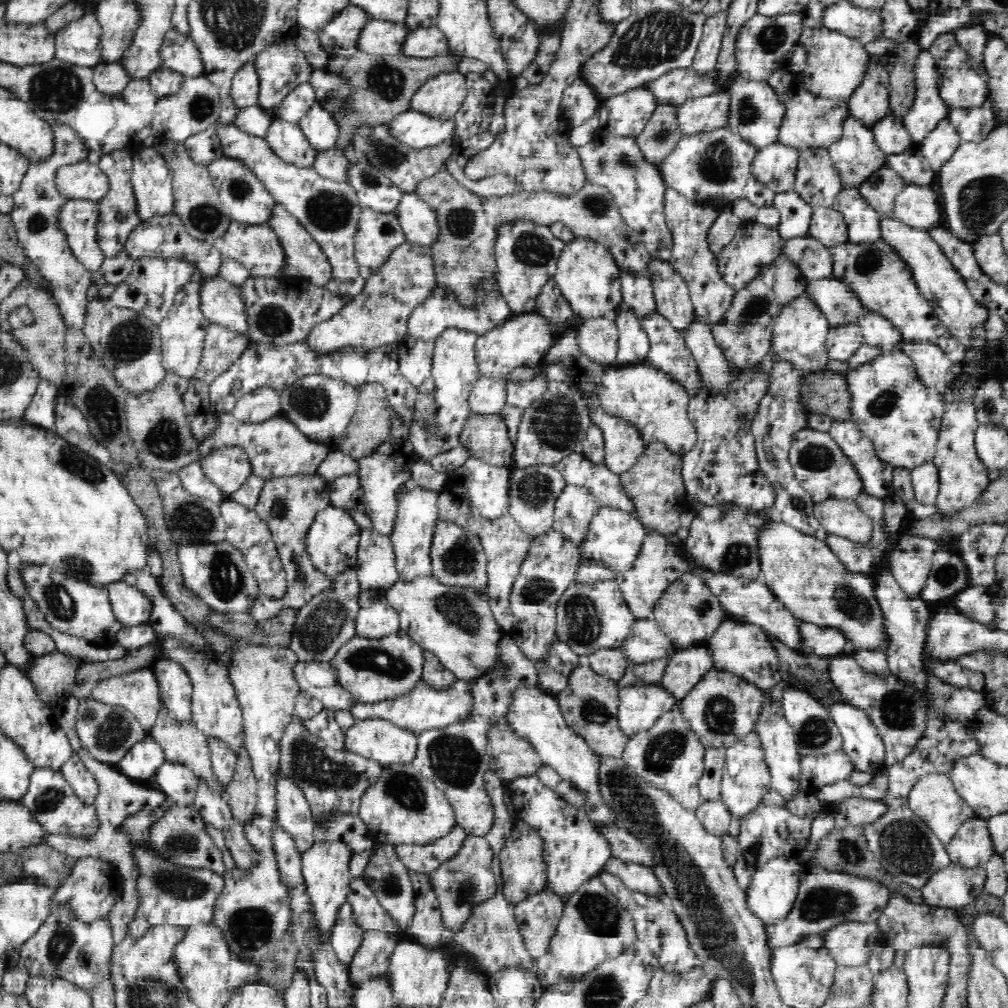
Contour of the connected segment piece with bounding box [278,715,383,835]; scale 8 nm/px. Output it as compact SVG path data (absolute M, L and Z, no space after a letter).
M296 715L284 724L278 740L280 780L288 780L301 788L315 818L317 829L332 832L332 823L339 816L359 816L360 798L366 787L373 784L383 767L364 756L352 752L345 745L332 746L308 730Z

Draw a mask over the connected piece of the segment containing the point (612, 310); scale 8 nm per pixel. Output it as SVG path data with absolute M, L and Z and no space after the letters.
M575 238L567 244L553 279L570 304L578 325L613 318L624 306L620 267L606 247L590 239Z

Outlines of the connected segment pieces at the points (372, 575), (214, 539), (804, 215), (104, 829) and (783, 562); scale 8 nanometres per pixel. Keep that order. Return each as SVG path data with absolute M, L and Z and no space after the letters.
M359 528L359 531L355 569L361 588L381 592L399 576L391 538L373 528Z
M151 469L150 473L159 490L164 511L164 522L170 533L170 541L172 541L172 545L176 547L176 550L190 545L211 545L226 541L227 524L221 515L221 505L207 498L200 498L186 492L180 484L176 471L168 472L160 469Z
M796 191L775 195L772 207L780 213L781 221L776 227L783 239L808 234L813 209L796 194Z
M83 747L72 748L72 754L78 757L78 761L92 774L96 782L98 793L96 794L93 805L95 806L100 822L99 829L95 835L92 835L90 838L75 838L74 836L46 833L41 837L41 843L77 861L94 857L95 859L108 862L115 867L119 880L120 896L108 921L112 929L114 942L118 944L118 942L127 935L127 924L133 919L133 913L136 911L137 906L136 891L132 888L132 857L128 855L131 837L122 832L121 823L124 822L126 818L134 816L134 814L138 814L138 812L142 812L142 810L144 810L144 812L151 812L153 809L159 808L168 798L166 794L160 790L158 791L152 787L145 786L140 781L136 782L130 777L119 773L117 769L106 767L104 764L101 764L100 761L92 758L90 753Z
M777 520L761 534L762 579L772 589L776 598L797 620L810 622L819 627L828 627L840 631L847 642L848 654L862 651L887 652L891 647L891 633L887 632L887 623L882 607L875 595L873 577L849 572L840 562L827 541L805 535Z

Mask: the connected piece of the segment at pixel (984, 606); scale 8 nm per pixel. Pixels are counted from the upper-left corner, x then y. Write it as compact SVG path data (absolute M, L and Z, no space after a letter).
M969 586L947 602L948 607L952 607L952 611L956 611L956 614L961 617L984 624L985 621L994 618L992 605L988 600L990 597L988 597L985 587Z

